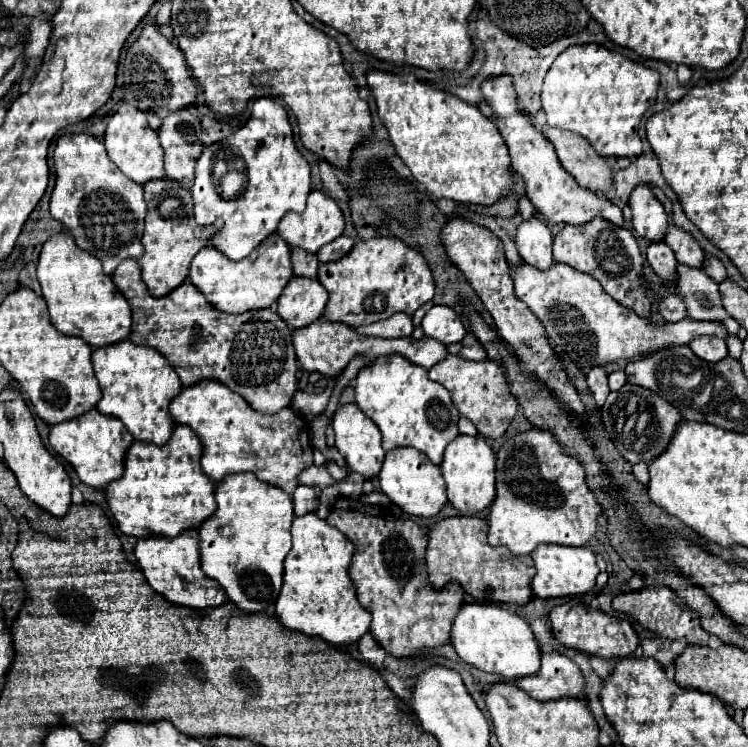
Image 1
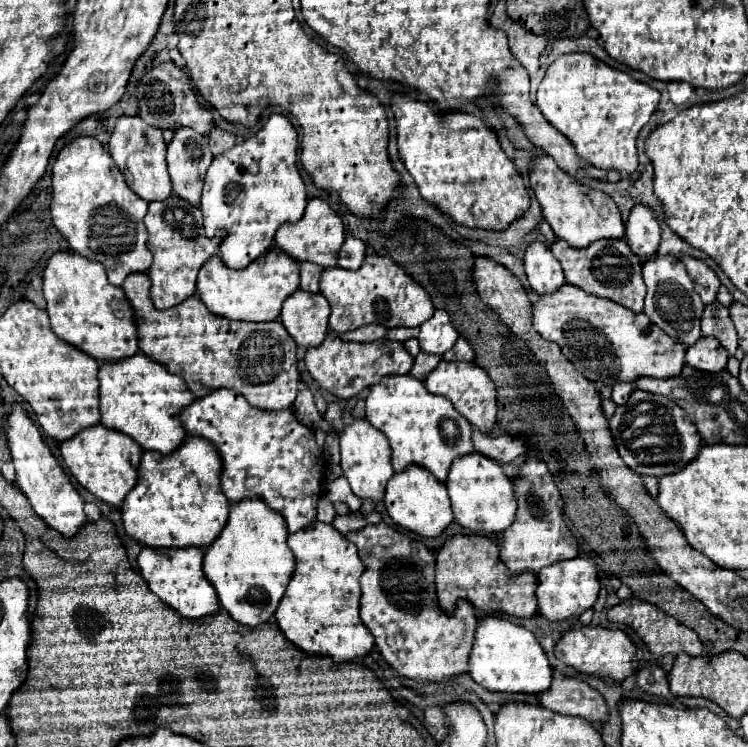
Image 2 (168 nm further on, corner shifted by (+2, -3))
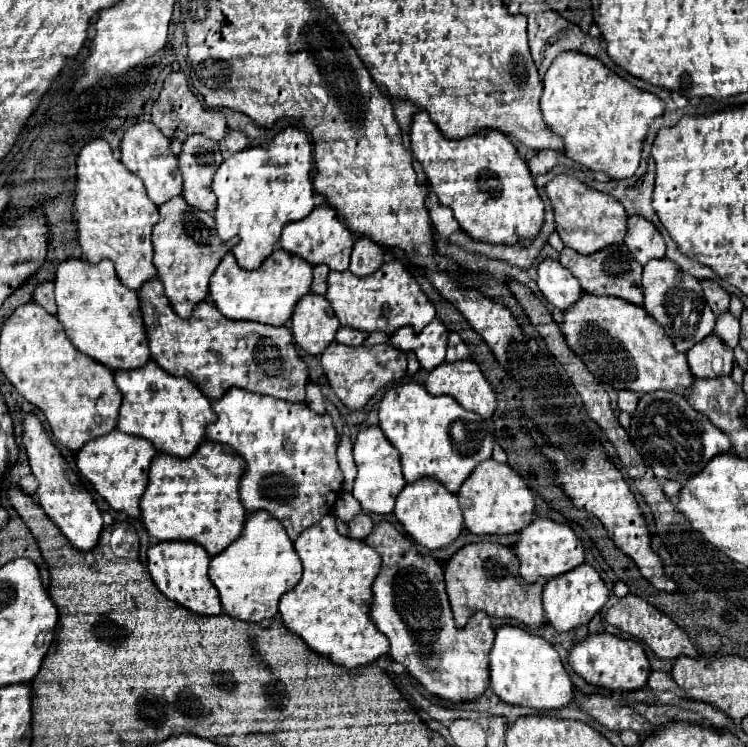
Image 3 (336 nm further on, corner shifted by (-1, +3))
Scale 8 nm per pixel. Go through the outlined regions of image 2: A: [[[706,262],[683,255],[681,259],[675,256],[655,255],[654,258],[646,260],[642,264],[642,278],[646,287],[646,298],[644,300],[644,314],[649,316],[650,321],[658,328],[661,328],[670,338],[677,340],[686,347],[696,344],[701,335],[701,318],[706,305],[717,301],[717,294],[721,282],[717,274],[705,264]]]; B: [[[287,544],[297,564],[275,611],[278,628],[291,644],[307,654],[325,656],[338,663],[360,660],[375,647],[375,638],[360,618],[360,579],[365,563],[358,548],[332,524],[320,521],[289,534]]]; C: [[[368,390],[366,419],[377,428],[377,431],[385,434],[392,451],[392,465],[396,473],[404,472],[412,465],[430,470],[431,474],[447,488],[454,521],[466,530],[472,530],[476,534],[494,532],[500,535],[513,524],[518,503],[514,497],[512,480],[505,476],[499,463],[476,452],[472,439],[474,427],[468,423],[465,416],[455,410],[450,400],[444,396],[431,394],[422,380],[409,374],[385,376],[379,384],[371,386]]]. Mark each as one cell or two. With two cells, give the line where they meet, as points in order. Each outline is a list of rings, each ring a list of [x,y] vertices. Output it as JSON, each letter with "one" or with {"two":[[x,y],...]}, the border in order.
{"A":{"two":[[681,259],[680,261],[684,265],[688,277],[693,282],[694,291],[706,304]]},"B":"one","C":{"two":[[475,450],[473,453],[462,455],[452,463],[445,484]]}}

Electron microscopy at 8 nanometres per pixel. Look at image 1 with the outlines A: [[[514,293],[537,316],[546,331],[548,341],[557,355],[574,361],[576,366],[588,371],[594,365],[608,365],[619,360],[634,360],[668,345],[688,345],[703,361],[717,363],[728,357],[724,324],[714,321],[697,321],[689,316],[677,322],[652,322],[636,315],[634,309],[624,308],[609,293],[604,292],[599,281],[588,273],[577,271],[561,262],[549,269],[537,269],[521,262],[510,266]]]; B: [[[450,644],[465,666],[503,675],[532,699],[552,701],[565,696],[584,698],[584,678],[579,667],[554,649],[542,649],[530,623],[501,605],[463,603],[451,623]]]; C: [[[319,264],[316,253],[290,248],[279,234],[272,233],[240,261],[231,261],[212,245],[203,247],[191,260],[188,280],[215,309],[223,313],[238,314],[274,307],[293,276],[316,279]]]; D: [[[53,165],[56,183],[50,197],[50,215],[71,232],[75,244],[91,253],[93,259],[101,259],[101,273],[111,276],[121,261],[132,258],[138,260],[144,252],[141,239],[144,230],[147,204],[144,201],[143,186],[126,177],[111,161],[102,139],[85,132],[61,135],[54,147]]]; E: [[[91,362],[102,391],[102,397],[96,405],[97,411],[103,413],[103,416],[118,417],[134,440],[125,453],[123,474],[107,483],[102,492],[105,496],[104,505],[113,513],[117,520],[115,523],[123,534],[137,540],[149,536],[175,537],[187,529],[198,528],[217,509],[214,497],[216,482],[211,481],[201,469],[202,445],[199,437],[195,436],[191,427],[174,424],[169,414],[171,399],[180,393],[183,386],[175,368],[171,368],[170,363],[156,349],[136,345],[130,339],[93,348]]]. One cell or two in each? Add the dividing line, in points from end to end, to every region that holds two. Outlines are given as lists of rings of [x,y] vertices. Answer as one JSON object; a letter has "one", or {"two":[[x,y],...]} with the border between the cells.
{"A":{"two":[[724,339],[714,335],[703,334],[695,336],[687,343]]},"B":{"two":[[542,649],[539,656],[538,671],[520,676],[513,681]]},"C":{"two":[[290,248],[289,258],[294,275]]},"D":"one","E":{"two":[[174,424],[167,440],[160,445],[143,440],[134,440]]}}

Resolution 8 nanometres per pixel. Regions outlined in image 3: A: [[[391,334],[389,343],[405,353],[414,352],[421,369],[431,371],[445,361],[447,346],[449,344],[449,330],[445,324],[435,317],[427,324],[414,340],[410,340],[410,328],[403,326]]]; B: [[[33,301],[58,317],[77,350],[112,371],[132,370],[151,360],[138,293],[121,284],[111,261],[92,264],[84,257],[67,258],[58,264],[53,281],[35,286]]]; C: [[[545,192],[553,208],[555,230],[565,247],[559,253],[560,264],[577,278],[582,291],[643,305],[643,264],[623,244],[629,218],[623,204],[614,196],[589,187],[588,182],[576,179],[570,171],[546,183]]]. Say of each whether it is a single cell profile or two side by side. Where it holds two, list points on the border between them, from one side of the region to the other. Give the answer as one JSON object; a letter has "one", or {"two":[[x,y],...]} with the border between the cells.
{"A":"one","B":{"two":[[53,281],[54,298],[56,314]]},"C":{"two":[[622,243],[606,245],[587,254],[579,253],[572,247],[565,247]]}}

